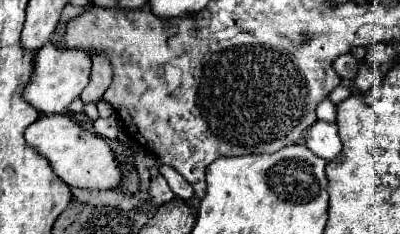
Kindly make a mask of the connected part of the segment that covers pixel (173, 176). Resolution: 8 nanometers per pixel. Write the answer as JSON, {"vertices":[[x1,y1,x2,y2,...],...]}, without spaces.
{"vertices":[[161,166,159,168,161,170,161,174,169,180,169,186,173,188,173,192,181,198,181,200,189,200,189,198,193,198,195,194,193,194,193,188,191,188,191,184,175,170,175,168,171,168,171,166]]}

